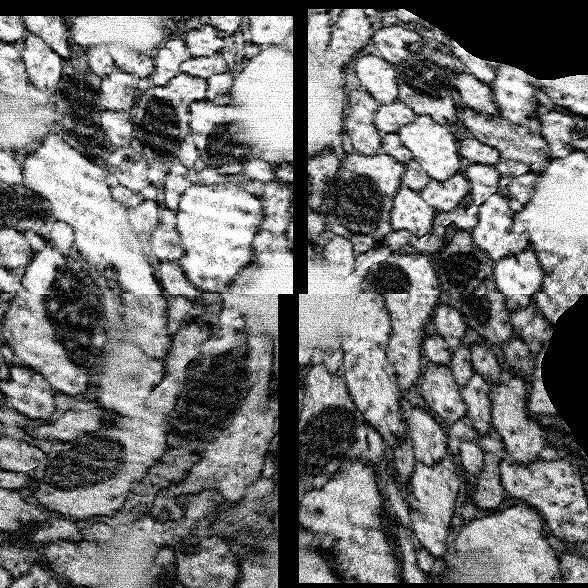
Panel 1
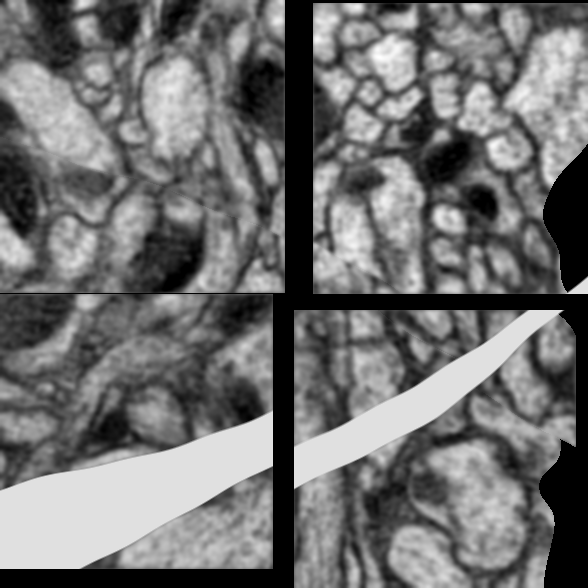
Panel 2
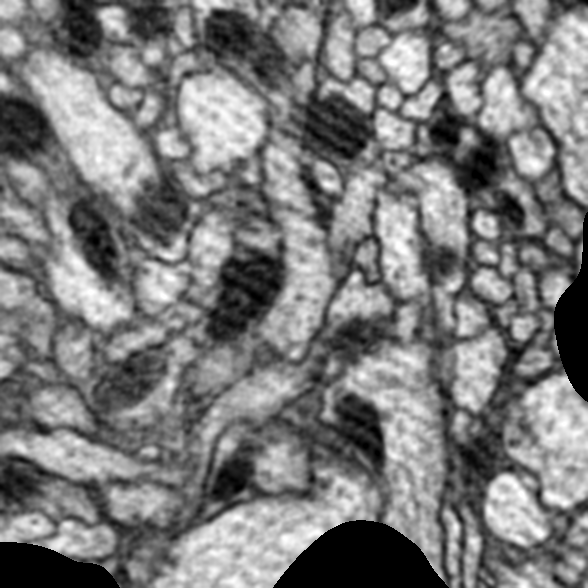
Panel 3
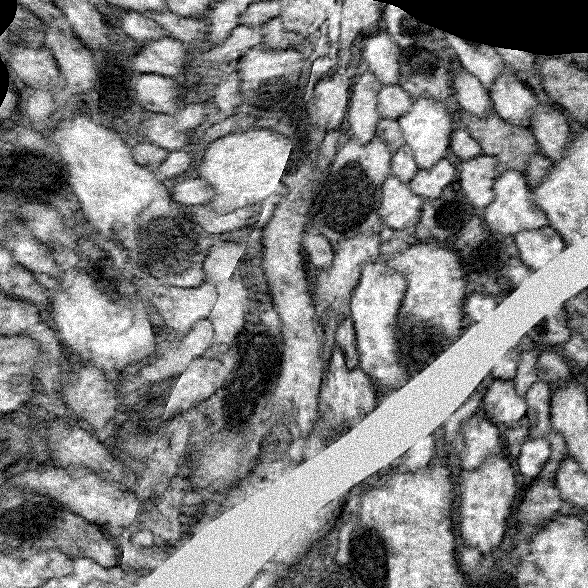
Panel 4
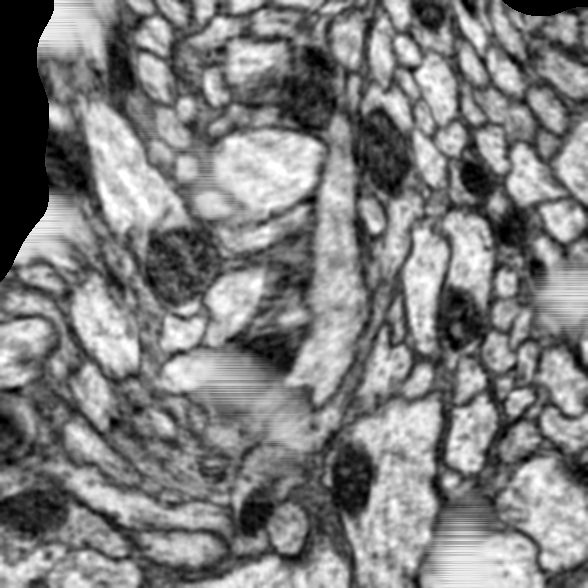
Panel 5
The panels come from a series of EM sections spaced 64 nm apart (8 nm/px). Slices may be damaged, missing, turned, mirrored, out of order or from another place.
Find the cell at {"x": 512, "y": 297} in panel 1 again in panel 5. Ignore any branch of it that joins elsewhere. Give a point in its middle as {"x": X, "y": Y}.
{"x": 578, "y": 255}

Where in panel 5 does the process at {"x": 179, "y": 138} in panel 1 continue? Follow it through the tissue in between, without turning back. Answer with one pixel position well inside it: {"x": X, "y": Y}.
{"x": 200, "y": 50}

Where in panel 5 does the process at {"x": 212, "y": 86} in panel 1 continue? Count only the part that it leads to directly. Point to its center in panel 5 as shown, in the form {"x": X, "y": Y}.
{"x": 280, "y": 25}

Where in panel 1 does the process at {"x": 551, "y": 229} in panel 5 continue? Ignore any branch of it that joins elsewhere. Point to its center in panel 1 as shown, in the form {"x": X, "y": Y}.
{"x": 517, "y": 279}

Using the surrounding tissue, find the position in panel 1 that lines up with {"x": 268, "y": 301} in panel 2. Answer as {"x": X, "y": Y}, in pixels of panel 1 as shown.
{"x": 348, "y": 434}

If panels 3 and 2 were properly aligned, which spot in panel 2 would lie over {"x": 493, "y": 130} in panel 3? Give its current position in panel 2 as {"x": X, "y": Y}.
{"x": 471, "y": 134}

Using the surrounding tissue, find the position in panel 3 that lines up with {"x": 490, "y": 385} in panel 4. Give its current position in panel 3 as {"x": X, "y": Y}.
{"x": 475, "y": 269}

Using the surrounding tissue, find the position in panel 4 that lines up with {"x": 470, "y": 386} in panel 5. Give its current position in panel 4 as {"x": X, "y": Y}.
{"x": 478, "y": 444}

